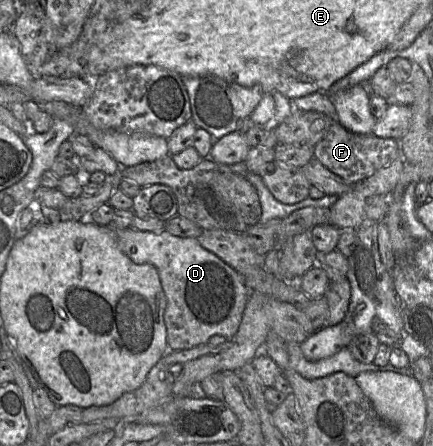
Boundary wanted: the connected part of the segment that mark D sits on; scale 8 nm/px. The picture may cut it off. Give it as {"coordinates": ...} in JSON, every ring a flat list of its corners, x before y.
{"coordinates":[[112,227,126,255,137,264,152,264,158,271,167,298,164,319,168,350,192,349,209,344,214,335,232,338,237,333,251,295,241,273,203,248,198,238]]}

